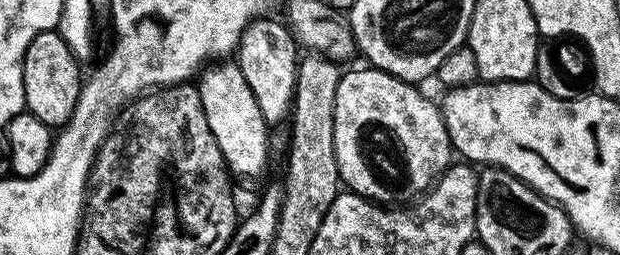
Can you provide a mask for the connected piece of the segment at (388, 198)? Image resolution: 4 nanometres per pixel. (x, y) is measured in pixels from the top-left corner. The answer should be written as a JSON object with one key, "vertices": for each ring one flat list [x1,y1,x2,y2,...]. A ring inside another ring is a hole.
{"vertices":[[365,66,366,68,354,68,351,72,348,70,342,72,342,77,340,78,340,82,336,86,336,134,334,137,336,138,336,162,338,163,338,175,340,177,341,183,345,185,349,191,354,192,357,196,365,196,367,200,373,200,375,204,379,206,406,206,411,203,415,198,427,193,431,188,434,187,439,176,442,175,443,172,446,171,447,168,450,167,452,163,452,145,450,142,450,135,448,134,448,130,446,129,446,123,444,122,444,118,442,117,442,109,439,107,437,103,434,104,429,100,428,97,425,96,424,93,421,92,421,87,415,86,409,80,401,80,398,76,393,76,392,74,388,74,387,72,382,72,379,68,375,68,373,66]]}

